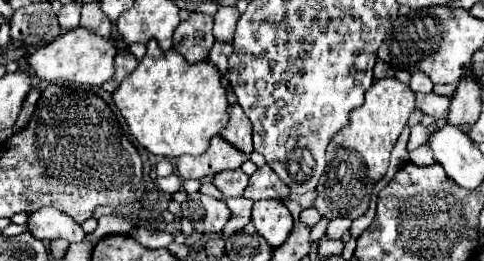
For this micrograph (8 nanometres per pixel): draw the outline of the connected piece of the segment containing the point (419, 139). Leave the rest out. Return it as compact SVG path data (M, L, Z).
M439 121L433 125L433 127L423 127L423 125L415 125L411 127L411 137L409 137L409 143L407 143L407 151L415 151L419 145L423 145L427 141L427 135L433 131L433 129L439 129L443 127Z

